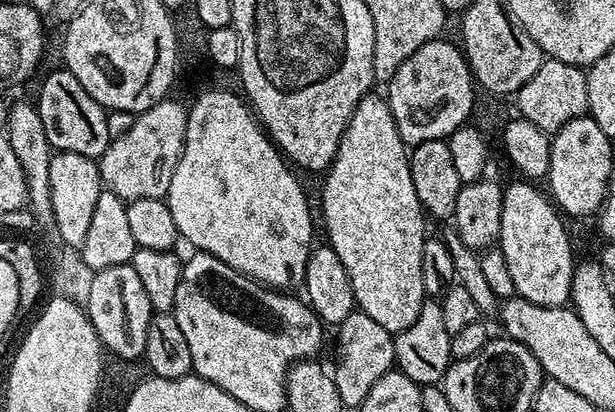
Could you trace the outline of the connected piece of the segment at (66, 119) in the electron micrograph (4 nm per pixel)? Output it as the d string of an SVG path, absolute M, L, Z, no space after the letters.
M67 68L59 69L46 75L40 86L38 105L46 140L50 140L53 151L78 152L78 156L99 160L110 143L108 111L94 100L94 96L90 96L90 92L86 92L86 88L82 88L82 84L78 84Z

